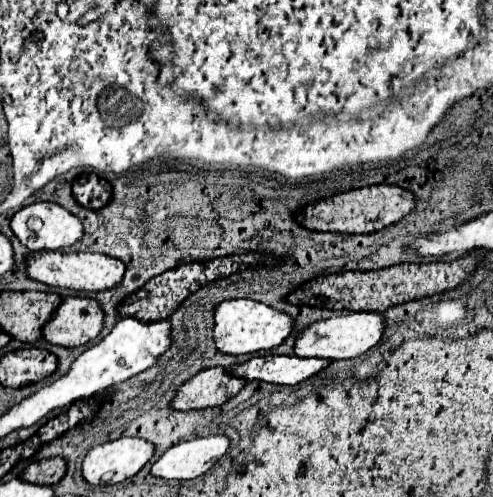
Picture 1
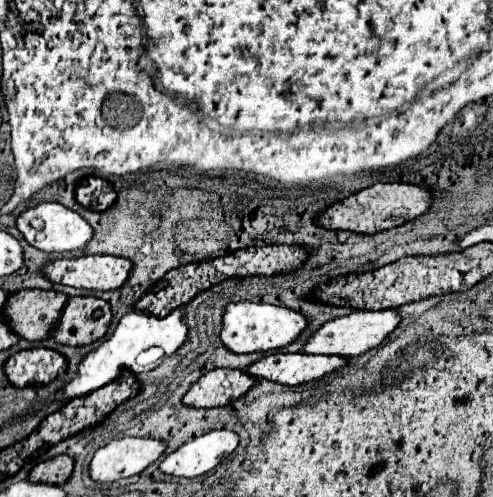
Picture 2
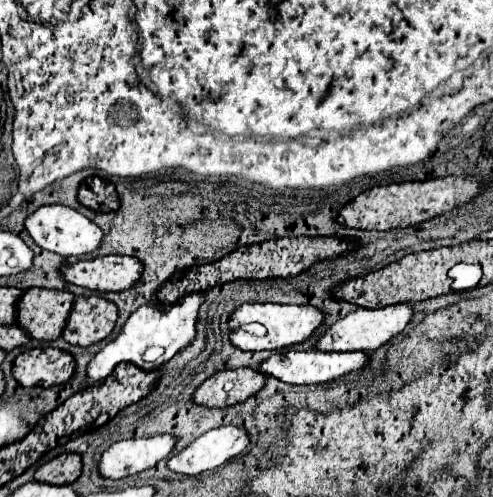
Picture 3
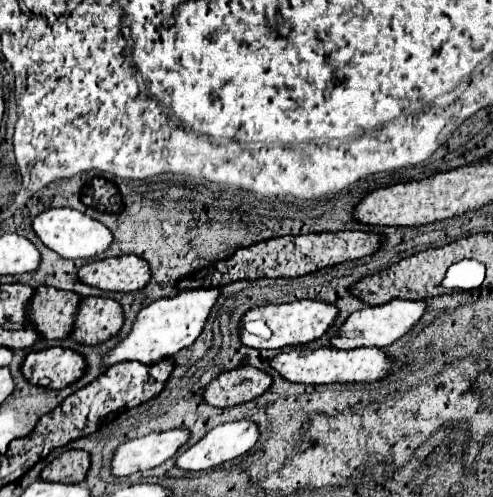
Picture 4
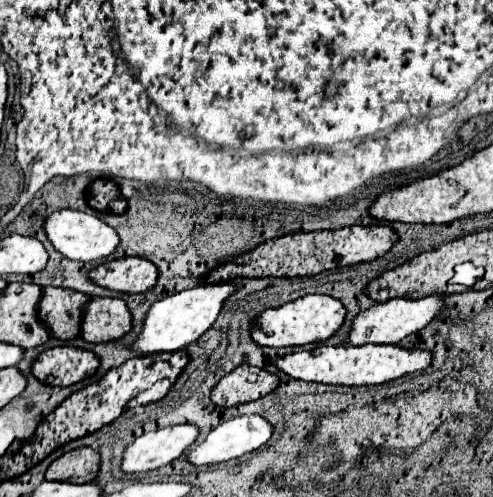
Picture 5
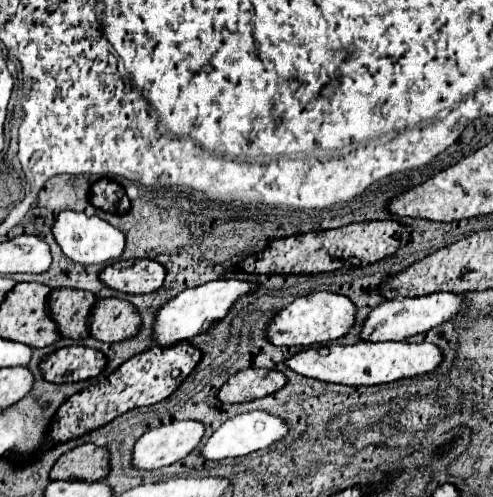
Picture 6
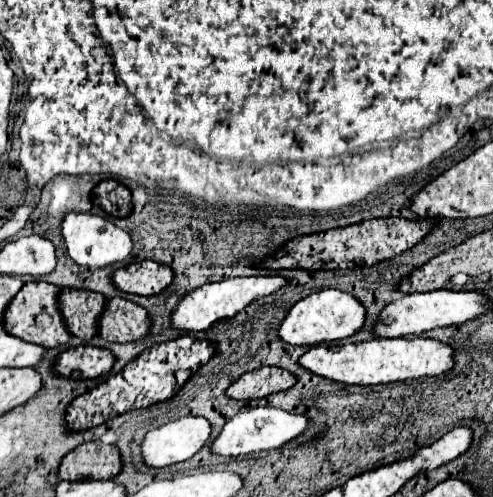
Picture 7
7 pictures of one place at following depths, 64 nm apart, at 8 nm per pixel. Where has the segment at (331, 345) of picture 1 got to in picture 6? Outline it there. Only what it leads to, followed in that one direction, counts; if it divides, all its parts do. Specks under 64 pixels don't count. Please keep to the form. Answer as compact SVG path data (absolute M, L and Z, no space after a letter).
M434 292L420 298L394 298L378 304L368 318L362 322L360 340L362 342L388 342L388 340L404 340L420 332L428 332L430 328L454 318L462 308L462 296L450 292Z

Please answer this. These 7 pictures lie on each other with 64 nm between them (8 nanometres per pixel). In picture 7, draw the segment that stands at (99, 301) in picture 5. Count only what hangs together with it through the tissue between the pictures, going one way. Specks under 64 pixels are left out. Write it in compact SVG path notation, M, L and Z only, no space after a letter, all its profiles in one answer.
M110 298L98 326L98 336L108 342L132 342L146 336L148 314L126 298Z

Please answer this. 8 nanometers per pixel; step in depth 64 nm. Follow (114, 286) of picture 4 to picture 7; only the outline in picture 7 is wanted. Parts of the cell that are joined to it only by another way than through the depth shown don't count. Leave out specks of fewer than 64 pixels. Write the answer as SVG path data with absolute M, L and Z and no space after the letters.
M154 260L132 262L112 272L112 284L130 294L158 294L172 282L172 270Z

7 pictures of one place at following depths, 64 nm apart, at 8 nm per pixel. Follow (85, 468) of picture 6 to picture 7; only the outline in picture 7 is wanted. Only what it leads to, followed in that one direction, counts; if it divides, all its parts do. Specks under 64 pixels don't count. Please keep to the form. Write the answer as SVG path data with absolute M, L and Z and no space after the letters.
M98 440L94 442L84 442L72 452L68 452L58 468L58 478L60 480L110 480L120 472L120 454L116 446L106 446Z

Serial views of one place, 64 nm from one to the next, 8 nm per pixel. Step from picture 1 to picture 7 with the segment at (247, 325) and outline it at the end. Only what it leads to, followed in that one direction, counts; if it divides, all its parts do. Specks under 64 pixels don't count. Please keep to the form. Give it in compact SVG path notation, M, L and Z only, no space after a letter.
M320 290L298 300L278 328L278 338L292 346L318 346L324 342L334 342L356 334L364 324L364 306L348 292L340 290Z

